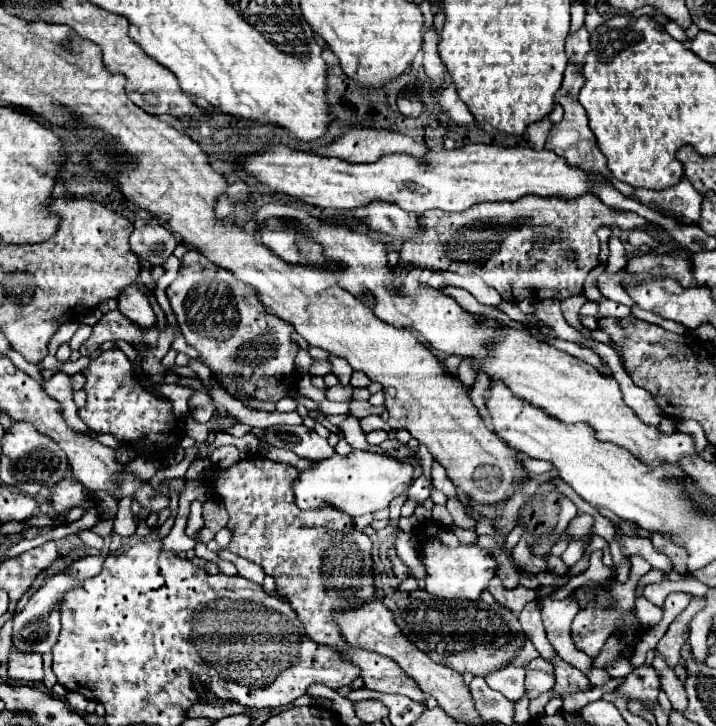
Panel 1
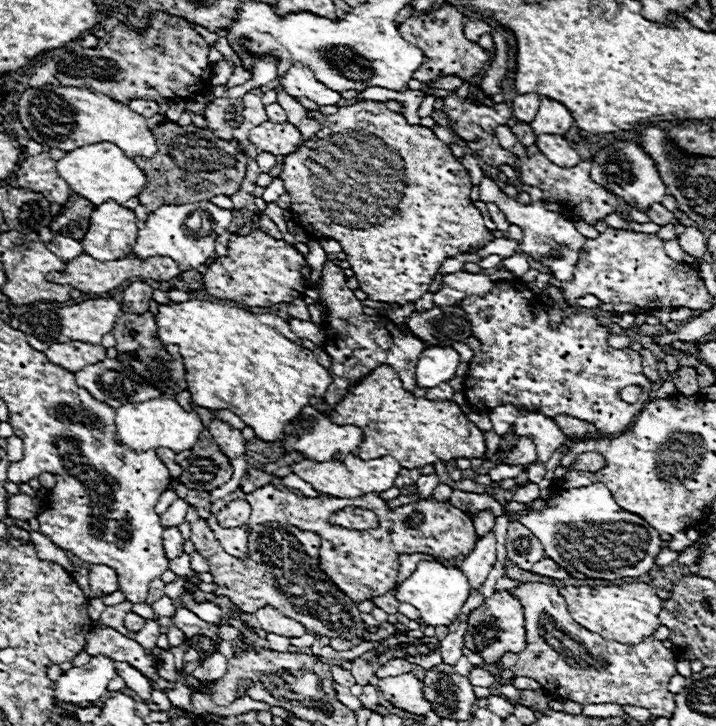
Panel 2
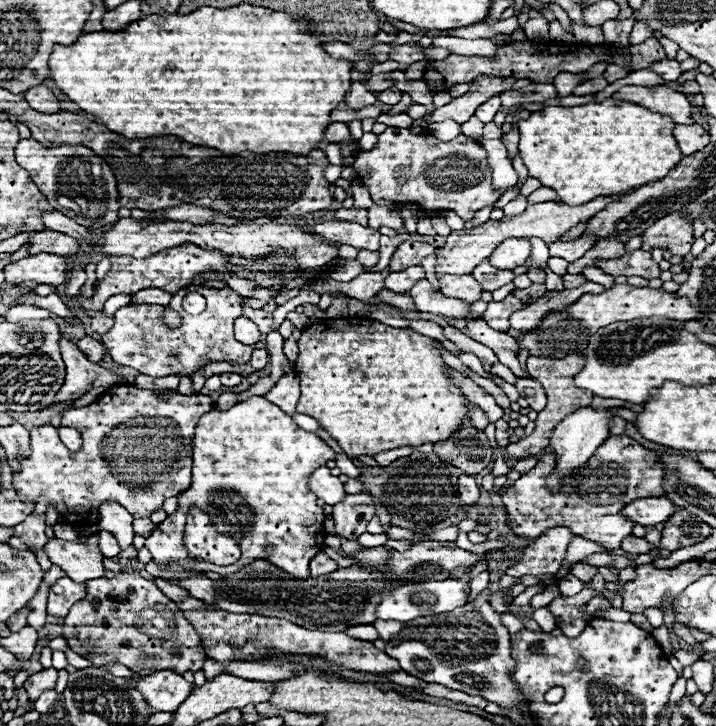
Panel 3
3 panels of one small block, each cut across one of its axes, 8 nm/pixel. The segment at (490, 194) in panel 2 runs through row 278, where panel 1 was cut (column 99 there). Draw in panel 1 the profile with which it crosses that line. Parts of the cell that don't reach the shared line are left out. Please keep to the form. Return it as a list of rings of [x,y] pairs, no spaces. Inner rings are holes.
[[[88,556],[88,558],[80,560],[80,562],[74,562],[68,572],[52,576],[40,590],[36,590],[32,594],[32,598],[28,600],[28,604],[20,610],[20,614],[14,616],[12,646],[18,652],[24,652],[24,654],[34,654],[34,652],[36,654],[44,654],[44,652],[48,652],[54,646],[56,636],[60,632],[60,616],[58,616],[58,610],[54,608],[54,604],[60,602],[60,598],[64,596],[64,592],[70,590],[76,582],[82,582],[84,578],[96,576],[100,572],[100,568],[102,568],[102,562],[104,562],[102,556]]]

